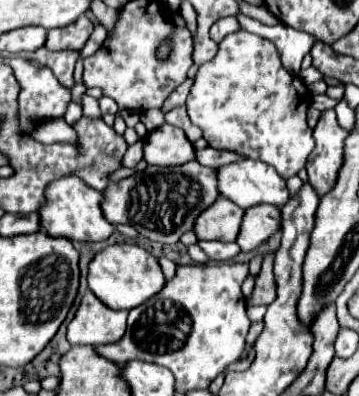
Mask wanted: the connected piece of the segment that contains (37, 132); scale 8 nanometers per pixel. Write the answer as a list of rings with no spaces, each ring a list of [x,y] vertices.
[[[51,120],[49,124],[41,124],[43,128],[33,128],[31,138],[41,142],[41,144],[57,144],[57,142],[65,142],[65,144],[73,144],[77,146],[77,132],[67,126],[67,122],[61,120]]]

